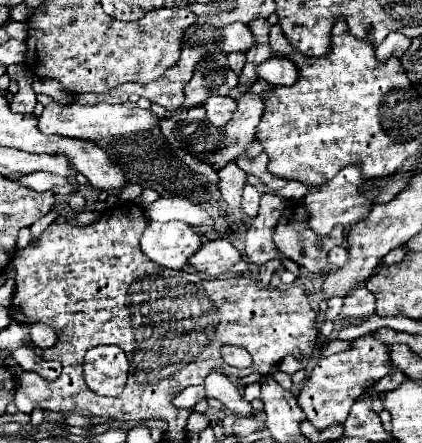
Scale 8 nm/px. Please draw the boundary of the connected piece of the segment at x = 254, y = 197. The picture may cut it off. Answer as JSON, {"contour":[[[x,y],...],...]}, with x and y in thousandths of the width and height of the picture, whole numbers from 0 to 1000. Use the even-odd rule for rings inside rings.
{"contour":[[[597,418],[578,422],[578,445],[573,445],[573,476],[602,490],[611,481],[611,458],[616,458],[616,431]]]}

